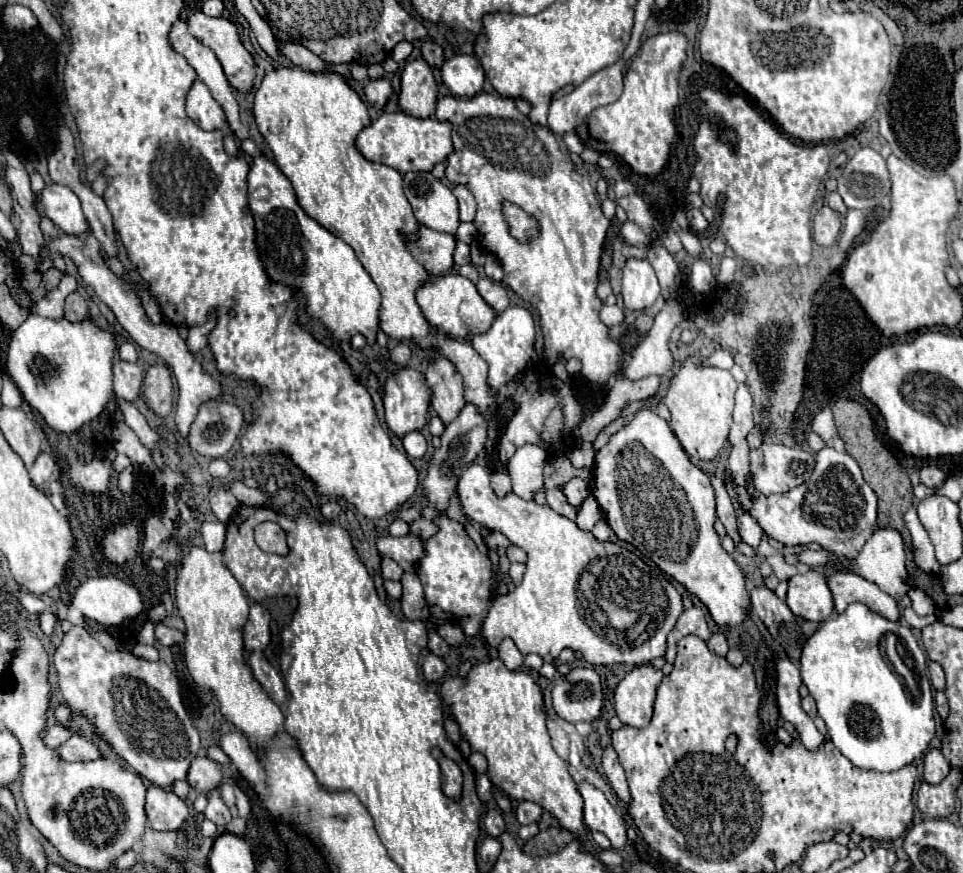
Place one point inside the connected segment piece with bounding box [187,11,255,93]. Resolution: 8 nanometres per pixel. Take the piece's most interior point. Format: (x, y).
(218, 33)

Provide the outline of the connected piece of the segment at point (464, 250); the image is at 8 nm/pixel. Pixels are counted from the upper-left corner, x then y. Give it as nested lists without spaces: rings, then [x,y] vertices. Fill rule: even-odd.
[[[457,241],[457,249],[455,249],[455,255],[453,255],[453,261],[455,261],[455,265],[471,263],[471,259],[469,259],[469,245],[467,243]]]

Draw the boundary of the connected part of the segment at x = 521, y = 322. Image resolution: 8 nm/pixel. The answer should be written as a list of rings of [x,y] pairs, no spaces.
[[[507,307],[493,321],[493,325],[487,333],[471,337],[473,349],[489,363],[487,385],[489,385],[489,393],[493,397],[497,397],[499,389],[505,383],[509,383],[521,369],[535,367],[539,363],[539,355],[533,349],[533,341],[535,341],[535,321],[533,321],[533,315],[525,307]]]

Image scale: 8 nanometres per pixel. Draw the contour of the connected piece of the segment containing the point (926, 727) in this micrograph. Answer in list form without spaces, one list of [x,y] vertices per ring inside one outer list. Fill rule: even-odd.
[[[853,603],[847,607],[845,613],[823,621],[815,635],[809,637],[801,653],[801,677],[817,703],[821,719],[827,725],[829,739],[855,767],[879,773],[891,773],[913,763],[917,757],[925,753],[935,735],[932,685],[925,679],[919,681],[921,695],[917,695],[917,703],[905,695],[903,683],[881,655],[879,645],[887,633],[895,633],[897,637],[913,637],[911,631],[901,623],[887,621],[885,617],[869,611],[863,603]]]

